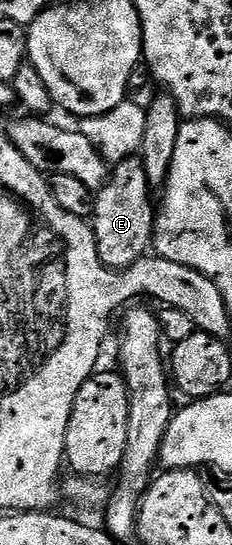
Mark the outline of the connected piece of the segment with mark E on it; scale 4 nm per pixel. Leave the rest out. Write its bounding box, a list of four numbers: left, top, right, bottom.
[92,159,156,270]

